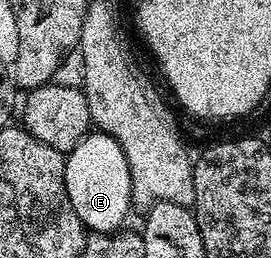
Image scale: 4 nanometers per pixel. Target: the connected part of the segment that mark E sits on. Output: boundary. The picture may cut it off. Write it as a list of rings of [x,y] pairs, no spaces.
[[[98,131],[88,132],[86,137],[73,147],[65,157],[65,191],[69,195],[69,203],[73,203],[73,211],[77,211],[77,219],[81,219],[83,228],[91,233],[113,233],[124,228],[123,220],[127,212],[132,212],[131,180],[129,179],[129,163],[125,163],[125,151],[109,135]]]

